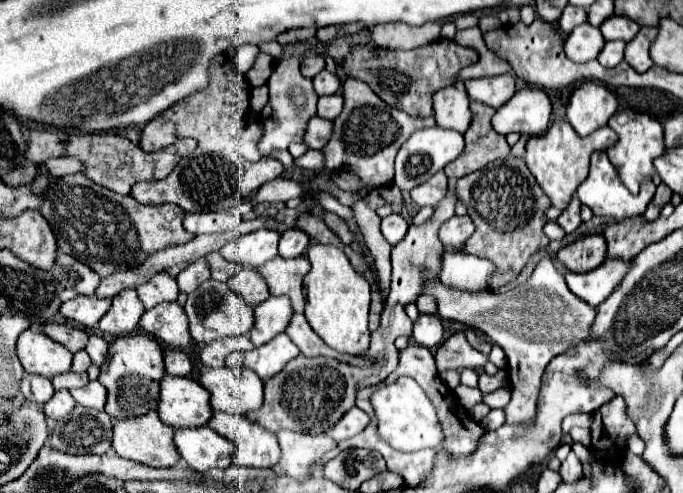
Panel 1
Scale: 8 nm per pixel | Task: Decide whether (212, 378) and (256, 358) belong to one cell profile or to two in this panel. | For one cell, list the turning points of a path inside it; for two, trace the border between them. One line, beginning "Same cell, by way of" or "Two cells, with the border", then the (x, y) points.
Two cells, with the border (226, 366), (229, 366), (230, 368), (237, 368), (242, 366), (248, 367), (249, 369), (255, 371), (255, 373), (261, 378), (261, 381), (264, 382)

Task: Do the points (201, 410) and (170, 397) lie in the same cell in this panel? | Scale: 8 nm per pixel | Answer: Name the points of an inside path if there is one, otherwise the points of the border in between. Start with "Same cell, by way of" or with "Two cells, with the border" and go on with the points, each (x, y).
Same cell, by way of (183, 384)

